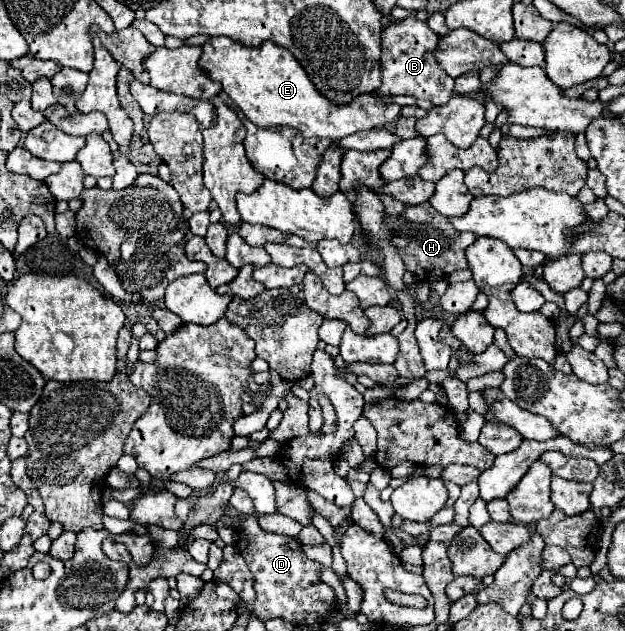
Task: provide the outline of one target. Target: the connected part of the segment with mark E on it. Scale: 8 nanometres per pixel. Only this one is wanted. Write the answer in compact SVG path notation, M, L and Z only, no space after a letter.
M216 36L210 38L202 48L204 52L200 56L200 68L204 68L212 80L220 80L224 92L234 100L238 110L242 110L244 116L260 128L290 126L300 130L304 138L340 140L362 130L392 124L402 110L402 106L384 102L384 98L378 94L362 94L360 98L348 102L348 106L328 102L324 94L316 92L316 86L312 86L312 80L296 58L274 42L264 42L250 48L240 42L232 42L232 38Z

